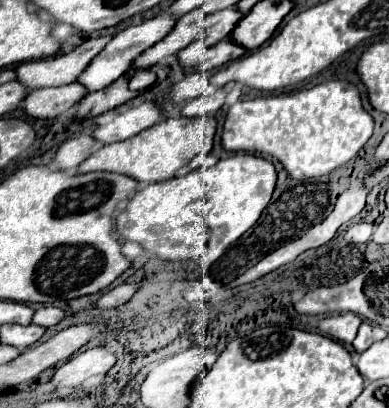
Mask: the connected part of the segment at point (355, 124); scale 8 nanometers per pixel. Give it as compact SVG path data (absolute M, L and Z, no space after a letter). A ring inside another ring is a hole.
M327 81L327 83L315 85L311 89L295 91L295 93L257 97L251 101L237 101L227 111L227 117L223 123L221 147L225 151L233 151L233 153L243 151L243 153L271 155L285 167L285 171L291 179L303 181L303 179L327 175L333 169L345 165L369 141L371 133L373 133L373 119L361 107L359 91L355 89L355 85L351 85L347 81Z

